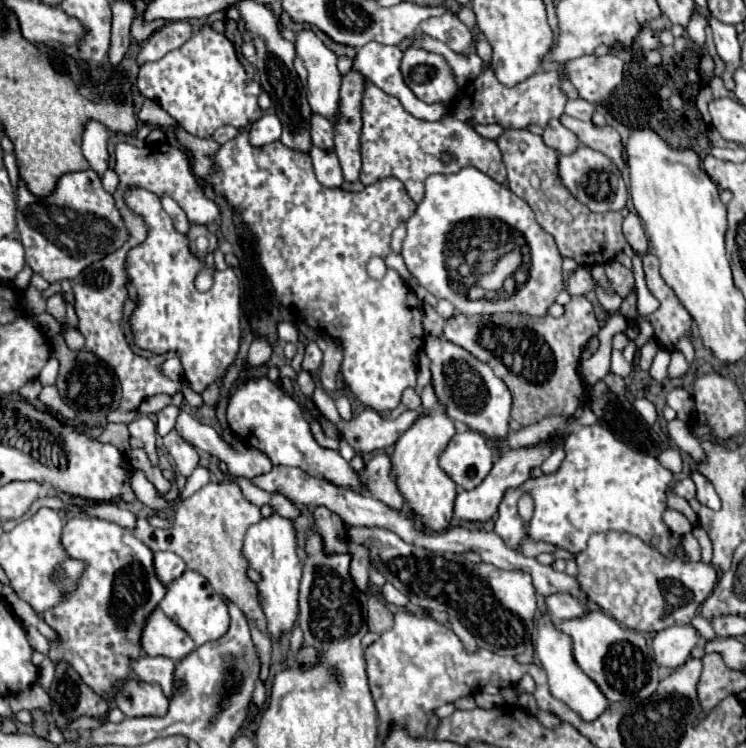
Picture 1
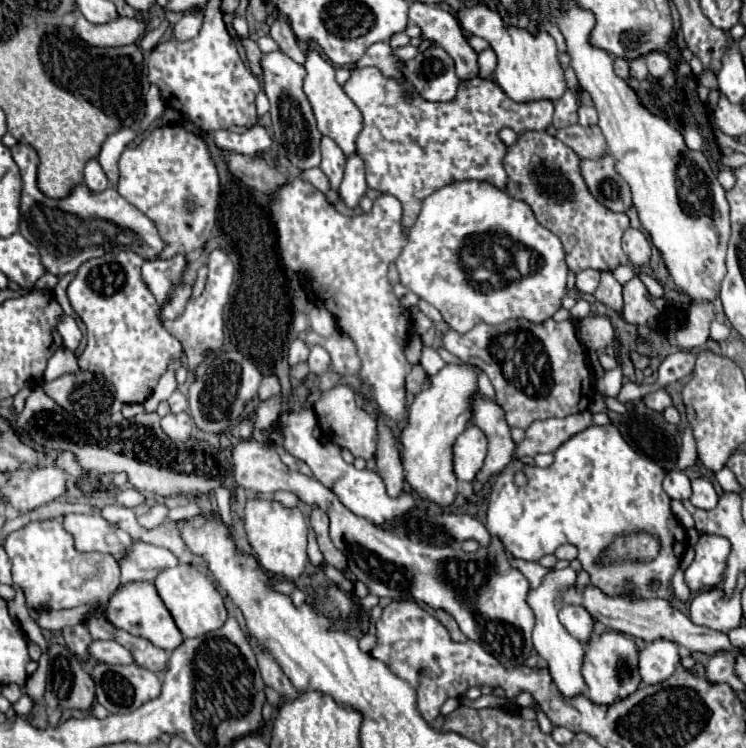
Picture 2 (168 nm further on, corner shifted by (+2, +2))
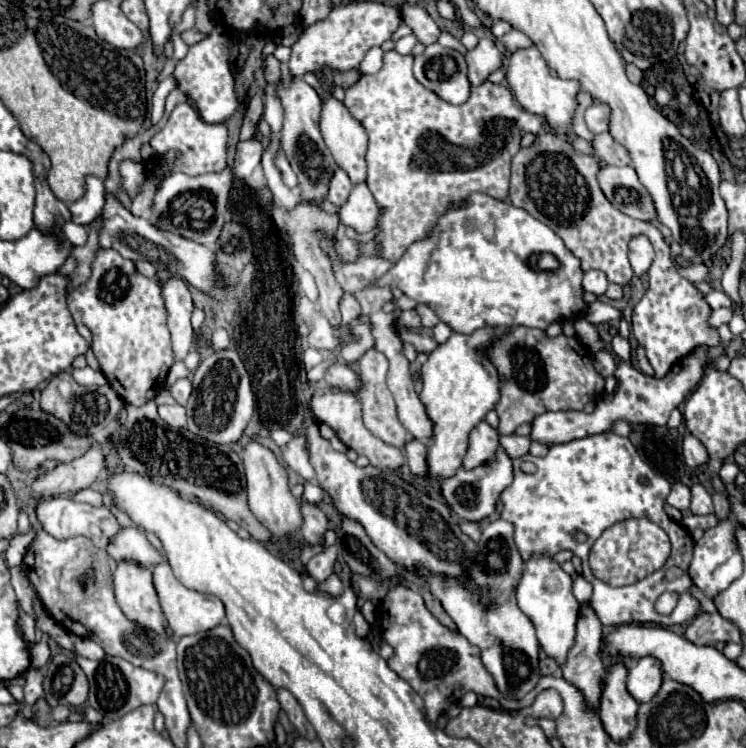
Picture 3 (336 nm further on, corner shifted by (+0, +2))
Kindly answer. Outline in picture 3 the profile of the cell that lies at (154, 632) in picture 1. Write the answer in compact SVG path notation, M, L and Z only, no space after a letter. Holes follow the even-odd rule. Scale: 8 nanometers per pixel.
M120 562L114 572L114 592L116 602L128 620L162 638L172 638L152 584L152 570L136 566L134 562Z

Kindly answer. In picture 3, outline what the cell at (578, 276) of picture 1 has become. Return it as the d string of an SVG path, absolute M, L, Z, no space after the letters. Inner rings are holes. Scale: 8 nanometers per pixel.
M588 270L588 272L584 272L582 288L584 288L586 292L596 294L596 296L604 294L604 292L606 292L606 288L608 288L606 274L604 274L604 272L600 272L600 270Z

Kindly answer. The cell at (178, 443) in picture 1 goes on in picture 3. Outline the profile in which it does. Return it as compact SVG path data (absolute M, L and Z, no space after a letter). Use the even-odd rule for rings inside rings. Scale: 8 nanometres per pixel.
M178 404L176 406L158 406L158 414L172 428L184 428L186 420L188 420L186 408L178 406Z

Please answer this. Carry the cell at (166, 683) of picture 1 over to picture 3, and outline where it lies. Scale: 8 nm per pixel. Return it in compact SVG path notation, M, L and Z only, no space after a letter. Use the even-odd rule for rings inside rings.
M78 638L74 646L76 646L78 656L90 658L90 660L104 660L106 658L106 652L102 650L102 646L90 638Z

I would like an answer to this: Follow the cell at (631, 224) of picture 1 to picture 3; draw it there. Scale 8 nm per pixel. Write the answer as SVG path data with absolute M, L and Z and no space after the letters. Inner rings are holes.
M640 234L640 236L634 236L630 240L628 256L630 256L630 264L632 264L634 274L642 276L650 268L652 260L654 260L654 248L652 248L650 240L644 234Z

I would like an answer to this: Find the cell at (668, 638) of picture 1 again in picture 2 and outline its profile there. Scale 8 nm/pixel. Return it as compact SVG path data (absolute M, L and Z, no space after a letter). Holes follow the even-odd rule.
M656 640L640 650L638 674L644 684L658 684L672 676L680 662L678 644L670 640Z

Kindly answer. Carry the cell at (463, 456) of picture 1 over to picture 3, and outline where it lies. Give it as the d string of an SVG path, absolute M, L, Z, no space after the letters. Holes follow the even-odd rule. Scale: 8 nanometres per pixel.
M480 422L468 436L468 450L464 456L464 468L472 470L484 464L498 448L498 432L488 422Z

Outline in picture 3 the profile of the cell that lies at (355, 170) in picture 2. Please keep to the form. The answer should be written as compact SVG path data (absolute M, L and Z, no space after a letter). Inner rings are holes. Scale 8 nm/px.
M364 182L354 184L348 200L340 208L340 220L356 232L368 232L376 226L378 204Z

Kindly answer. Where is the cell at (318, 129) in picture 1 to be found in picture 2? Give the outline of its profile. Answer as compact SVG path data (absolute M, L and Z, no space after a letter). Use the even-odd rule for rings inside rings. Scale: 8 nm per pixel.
M326 136L322 138L320 148L322 148L322 164L320 164L320 170L326 174L326 178L330 182L330 188L334 192L338 192L338 186L340 186L342 176L344 176L346 156L338 148L338 144L332 138L326 138Z

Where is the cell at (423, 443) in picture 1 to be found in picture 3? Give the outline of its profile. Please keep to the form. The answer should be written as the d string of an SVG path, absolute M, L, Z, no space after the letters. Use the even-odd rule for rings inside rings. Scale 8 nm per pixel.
M482 328L474 334L452 332L452 336L440 344L422 366L420 400L432 420L432 438L428 442L426 464L428 474L434 478L446 480L458 472L466 454L468 432L486 416L488 410L494 408L500 398L498 374L492 362L482 356L482 350L488 346L488 338L492 338L492 334L500 334L500 328Z

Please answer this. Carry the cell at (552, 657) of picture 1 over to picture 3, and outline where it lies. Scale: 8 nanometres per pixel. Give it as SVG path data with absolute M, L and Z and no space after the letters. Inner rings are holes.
M540 556L530 558L524 562L524 574L516 588L516 600L520 610L534 622L536 626L536 638L540 642L540 648L554 658L560 666L566 662L570 648L574 646L574 628L580 604L572 594L572 578L552 560L552 556Z

